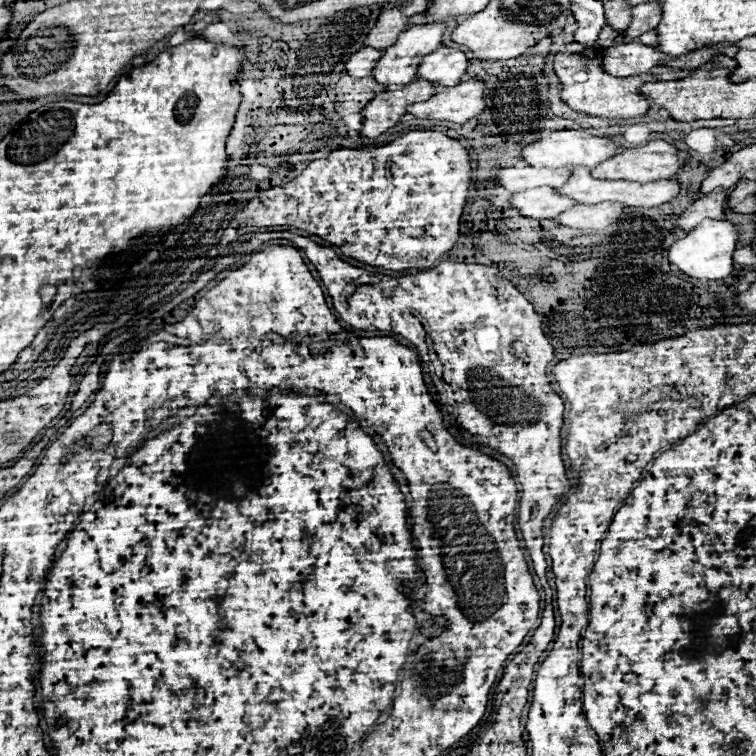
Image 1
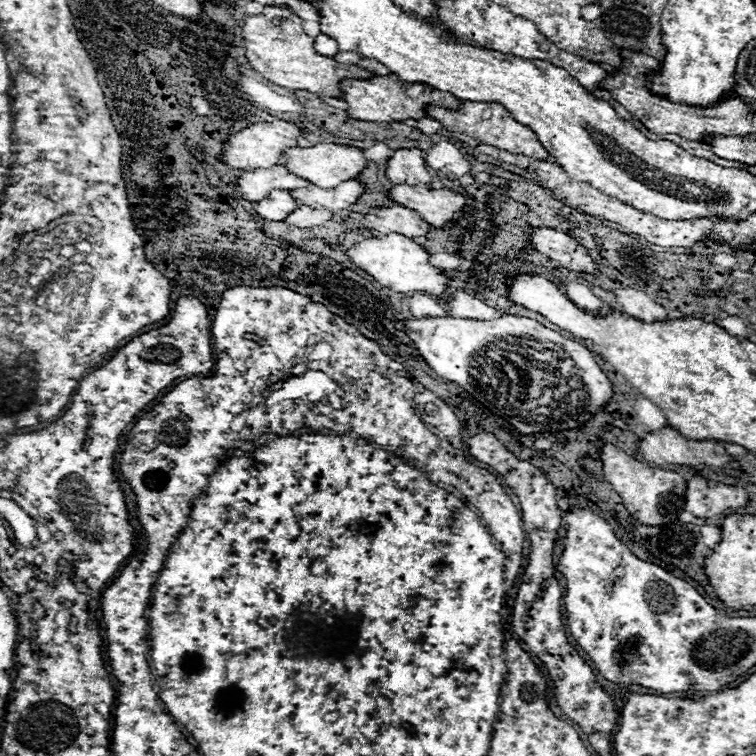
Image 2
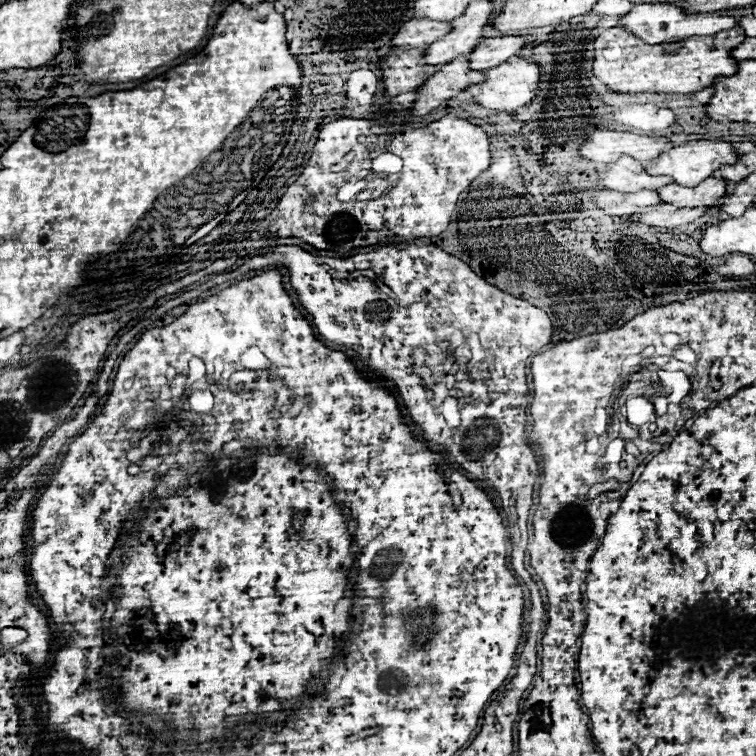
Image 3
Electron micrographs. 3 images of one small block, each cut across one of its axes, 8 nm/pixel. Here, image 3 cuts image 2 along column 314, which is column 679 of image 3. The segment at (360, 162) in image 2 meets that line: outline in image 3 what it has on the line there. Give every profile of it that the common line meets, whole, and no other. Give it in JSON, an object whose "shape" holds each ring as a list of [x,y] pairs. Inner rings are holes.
{"shape":[[[694,140],[694,142],[686,142],[680,146],[670,148],[668,152],[660,154],[656,160],[648,162],[644,166],[644,170],[652,176],[670,176],[672,182],[680,184],[680,186],[698,186],[704,178],[712,176],[714,170],[718,170],[722,164],[732,164],[736,162],[738,154],[732,150],[730,142],[716,142],[716,140]]]}

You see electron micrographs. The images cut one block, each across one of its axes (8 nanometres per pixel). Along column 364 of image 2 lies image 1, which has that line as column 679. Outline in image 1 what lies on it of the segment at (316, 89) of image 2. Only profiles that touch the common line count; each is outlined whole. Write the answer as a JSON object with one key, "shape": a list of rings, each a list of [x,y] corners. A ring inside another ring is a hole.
{"shape":[[[578,42],[566,44],[554,58],[554,72],[560,78],[562,92],[560,98],[576,112],[582,112],[586,116],[596,118],[636,118],[644,116],[650,108],[650,100],[640,96],[638,88],[646,82],[662,82],[662,80],[680,80],[686,78],[692,70],[676,70],[670,66],[656,66],[654,70],[642,74],[642,76],[628,76],[628,78],[616,78],[602,70],[602,52],[598,48],[584,48]]]}

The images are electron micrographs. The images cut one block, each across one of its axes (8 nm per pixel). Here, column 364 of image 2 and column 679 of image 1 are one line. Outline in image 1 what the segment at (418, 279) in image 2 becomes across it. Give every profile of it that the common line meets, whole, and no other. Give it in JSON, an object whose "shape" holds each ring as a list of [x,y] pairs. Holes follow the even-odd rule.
{"shape":[[[704,220],[700,226],[692,228],[688,236],[676,240],[670,246],[670,264],[674,264],[682,274],[698,280],[722,280],[732,272],[732,252],[736,246],[736,228],[728,220]]]}

